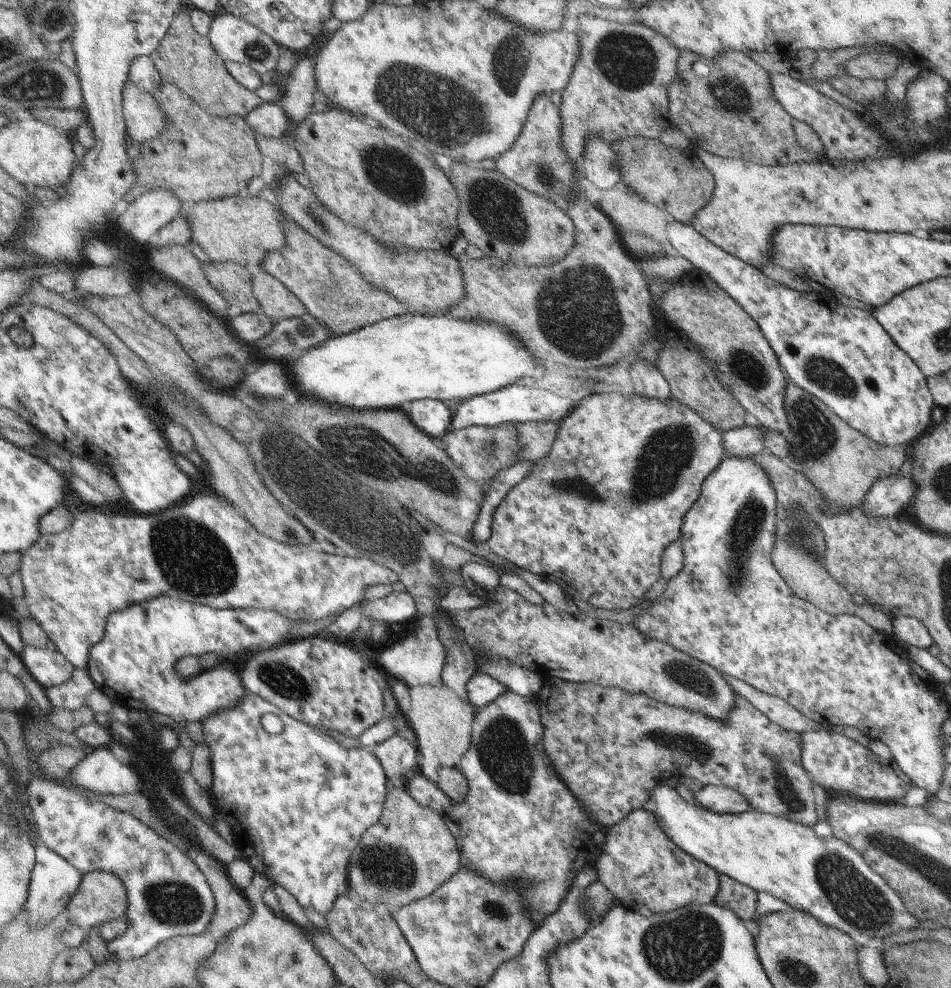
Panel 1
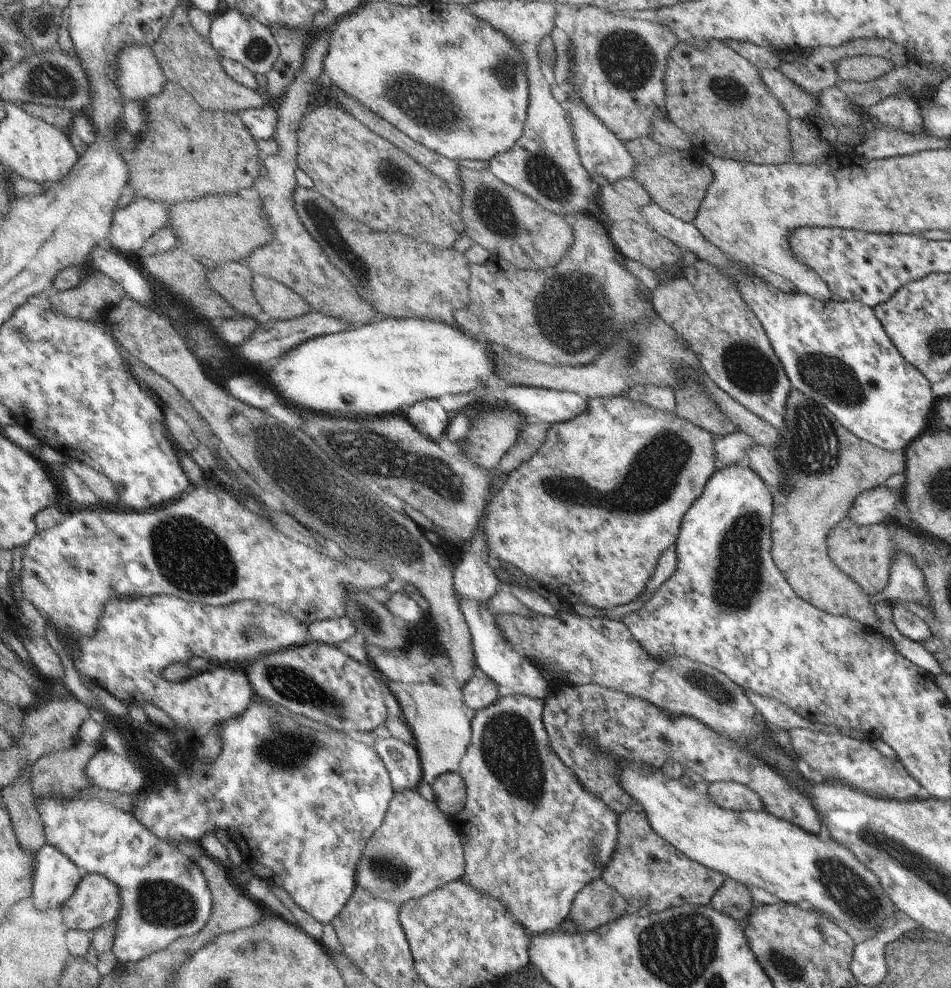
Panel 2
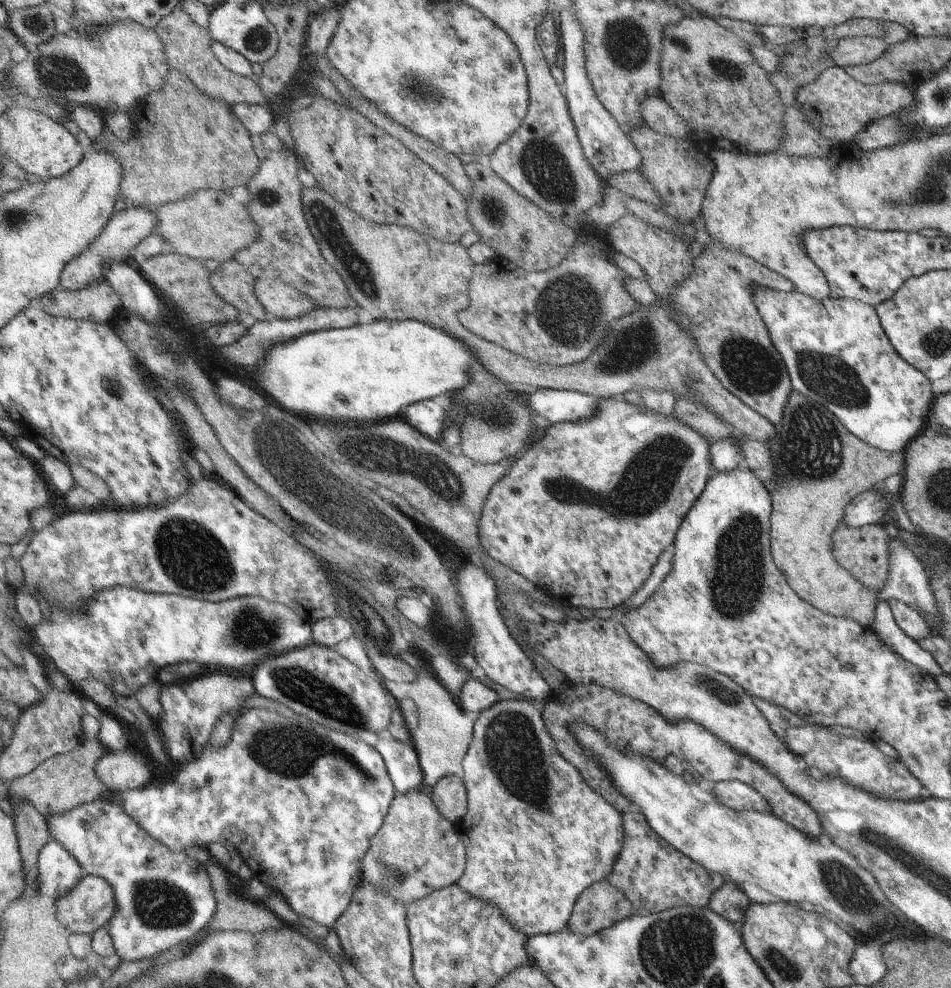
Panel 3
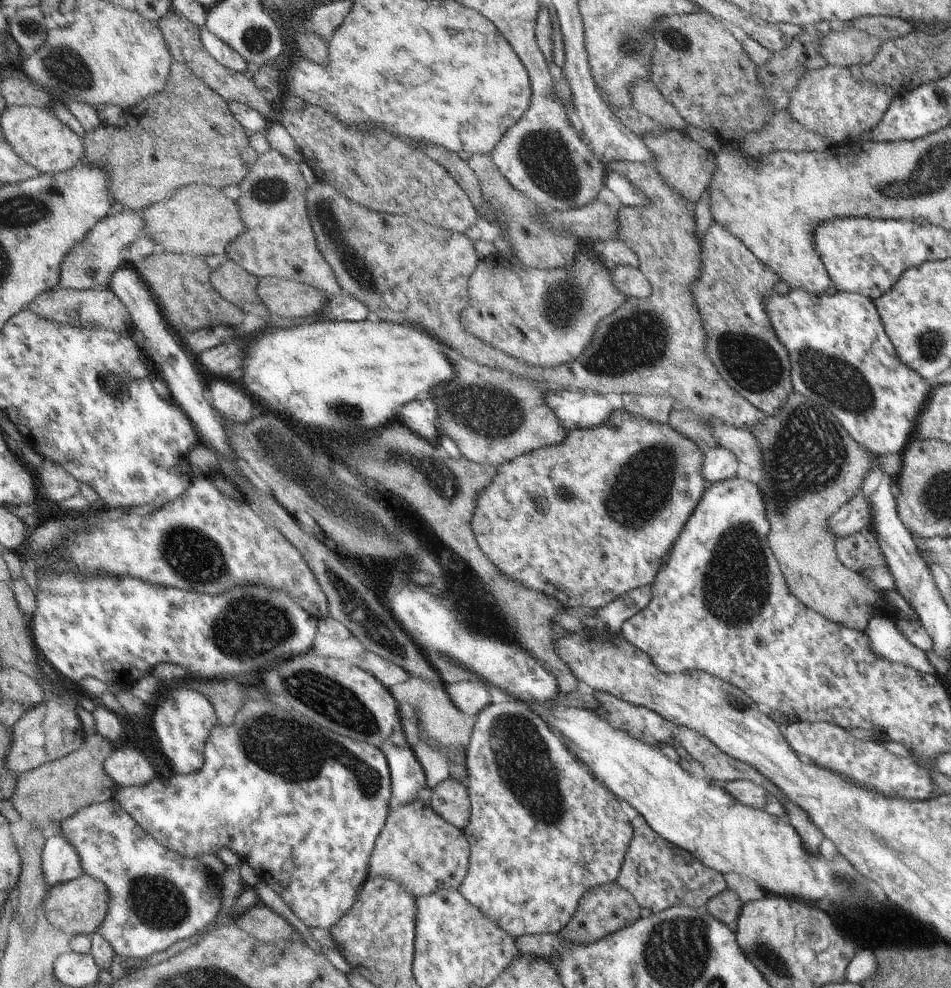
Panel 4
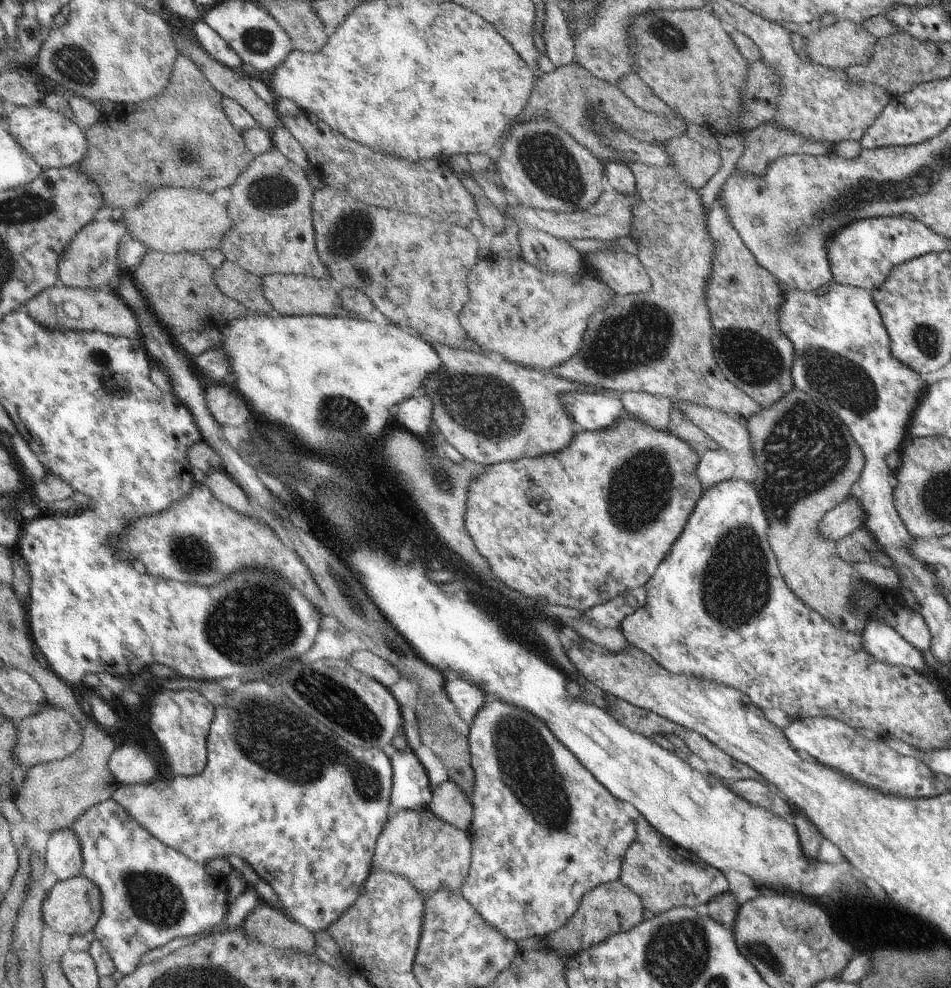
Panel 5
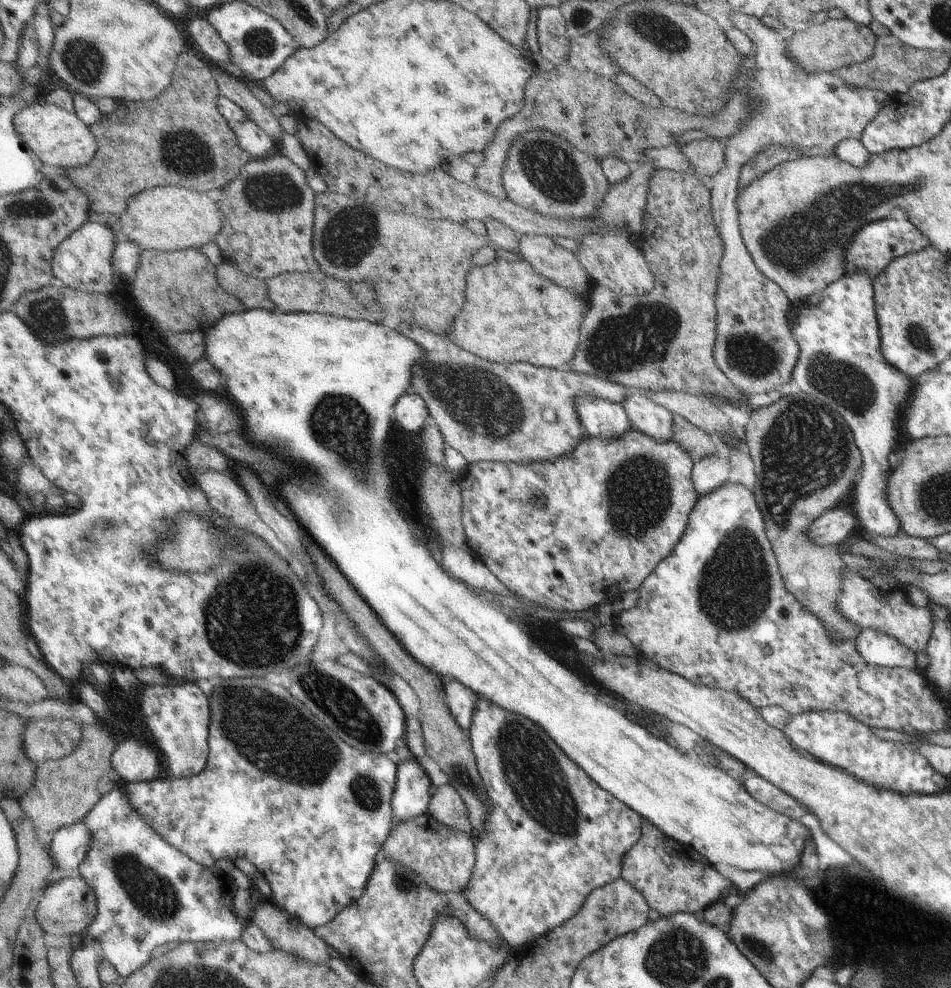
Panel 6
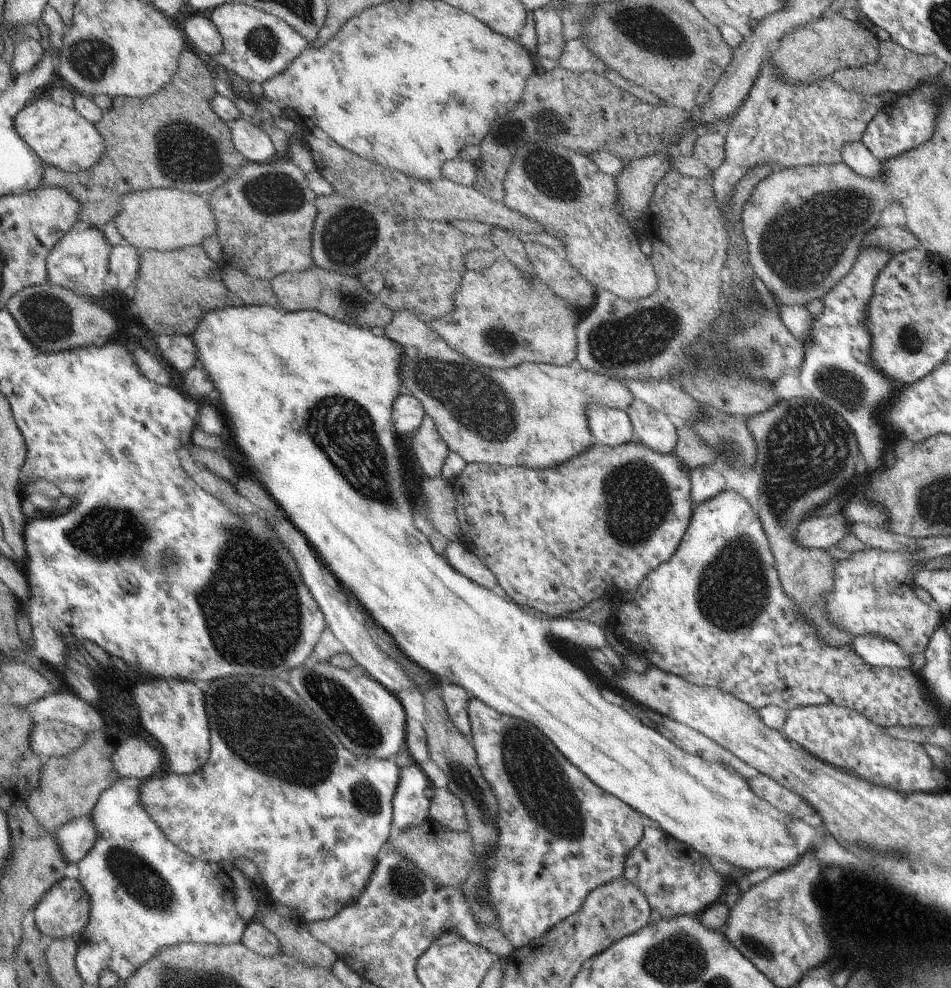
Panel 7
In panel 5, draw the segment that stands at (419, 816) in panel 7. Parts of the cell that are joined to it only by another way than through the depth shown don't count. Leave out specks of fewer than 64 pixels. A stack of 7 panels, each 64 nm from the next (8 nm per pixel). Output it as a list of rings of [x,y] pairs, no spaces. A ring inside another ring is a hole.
[[[409,746],[403,750],[390,749],[393,786],[391,806],[395,810],[411,810],[427,805],[428,778]]]

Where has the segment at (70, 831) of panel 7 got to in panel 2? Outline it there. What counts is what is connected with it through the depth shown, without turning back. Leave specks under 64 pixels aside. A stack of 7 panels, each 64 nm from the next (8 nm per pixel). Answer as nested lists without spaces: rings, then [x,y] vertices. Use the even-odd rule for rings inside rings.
[[[47,842],[36,852],[31,900],[39,911],[63,908],[81,884],[84,873]]]

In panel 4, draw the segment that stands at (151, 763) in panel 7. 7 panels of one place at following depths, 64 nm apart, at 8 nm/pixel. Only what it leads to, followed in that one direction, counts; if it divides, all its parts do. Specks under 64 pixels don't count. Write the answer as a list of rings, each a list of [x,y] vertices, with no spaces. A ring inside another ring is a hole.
[[[137,749],[115,750],[105,761],[104,767],[117,788],[140,787],[155,780],[155,768]]]

